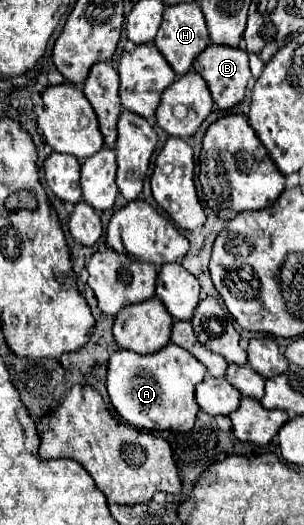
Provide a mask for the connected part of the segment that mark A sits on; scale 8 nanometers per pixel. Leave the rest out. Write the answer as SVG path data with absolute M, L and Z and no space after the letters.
M168 342L160 352L136 354L116 350L108 360L106 388L118 416L140 430L190 432L200 410L194 400L194 388L204 380L206 368L184 348Z

